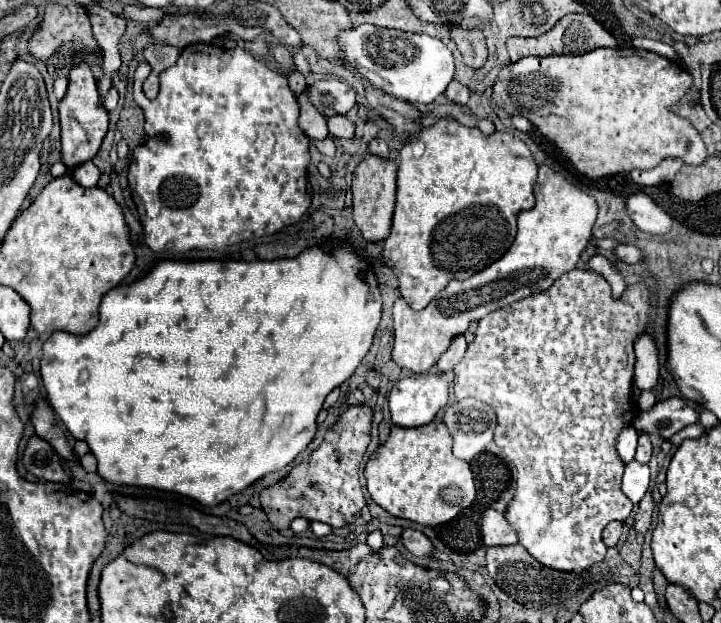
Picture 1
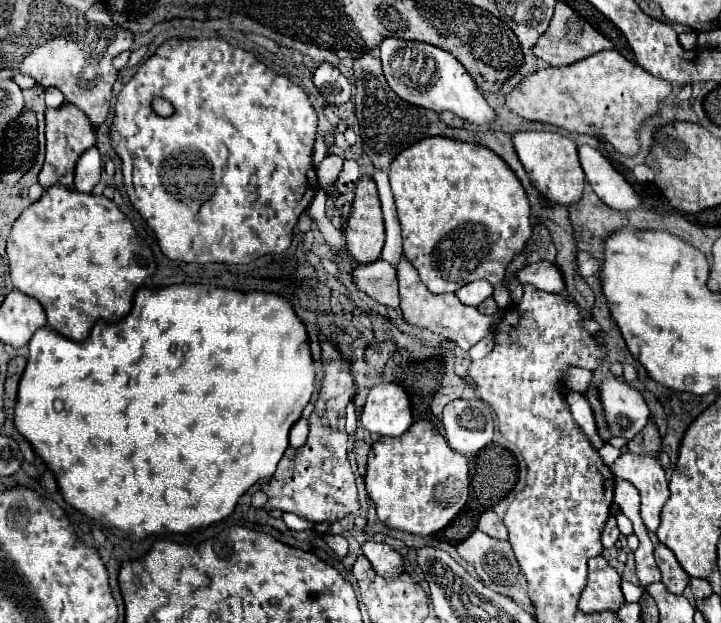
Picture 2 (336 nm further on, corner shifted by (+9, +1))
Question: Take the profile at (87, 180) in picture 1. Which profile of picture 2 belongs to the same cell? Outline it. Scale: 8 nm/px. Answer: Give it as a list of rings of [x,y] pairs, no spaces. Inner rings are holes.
[[[96,148],[86,150],[78,164],[76,164],[76,174],[74,174],[74,186],[78,192],[92,192],[92,188],[98,184],[102,174],[102,158]]]

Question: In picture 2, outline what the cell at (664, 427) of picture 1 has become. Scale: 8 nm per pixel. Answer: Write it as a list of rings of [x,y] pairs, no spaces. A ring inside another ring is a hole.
[[[608,378],[600,386],[600,400],[604,404],[608,428],[614,436],[632,440],[646,426],[650,410],[644,396],[634,386]]]

